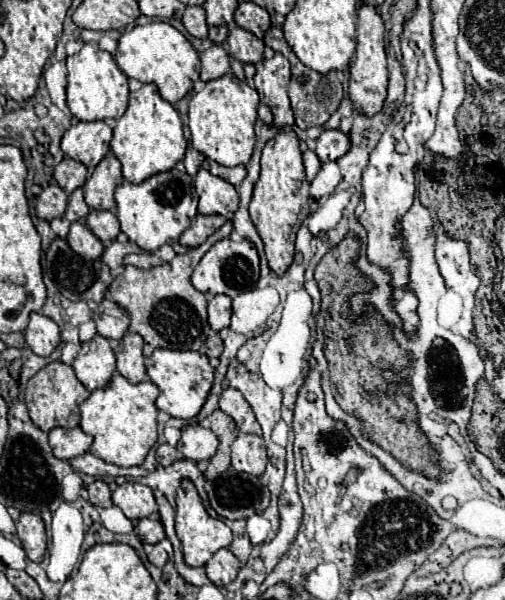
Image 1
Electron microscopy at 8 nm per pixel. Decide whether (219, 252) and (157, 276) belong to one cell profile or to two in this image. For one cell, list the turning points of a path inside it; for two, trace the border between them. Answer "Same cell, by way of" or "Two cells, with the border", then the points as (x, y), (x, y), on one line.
Two cells, with the border (202, 293), (192, 285), (191, 276), (193, 270), (214, 243), (217, 243), (220, 239), (229, 238)

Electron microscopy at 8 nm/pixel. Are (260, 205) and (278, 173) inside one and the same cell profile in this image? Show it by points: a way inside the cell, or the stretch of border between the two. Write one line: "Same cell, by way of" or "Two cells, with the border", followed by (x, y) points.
Same cell, by way of (275, 190)

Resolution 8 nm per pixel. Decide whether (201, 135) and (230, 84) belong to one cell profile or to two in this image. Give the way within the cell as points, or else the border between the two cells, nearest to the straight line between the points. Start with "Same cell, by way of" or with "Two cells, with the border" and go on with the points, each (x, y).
Same cell, by way of (195, 131), (197, 111), (222, 100)

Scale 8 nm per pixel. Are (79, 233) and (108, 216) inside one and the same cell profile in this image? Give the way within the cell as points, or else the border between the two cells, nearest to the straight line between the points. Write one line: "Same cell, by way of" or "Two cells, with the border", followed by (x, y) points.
Two cells, with the border (84, 221), (88, 229), (106, 245)

